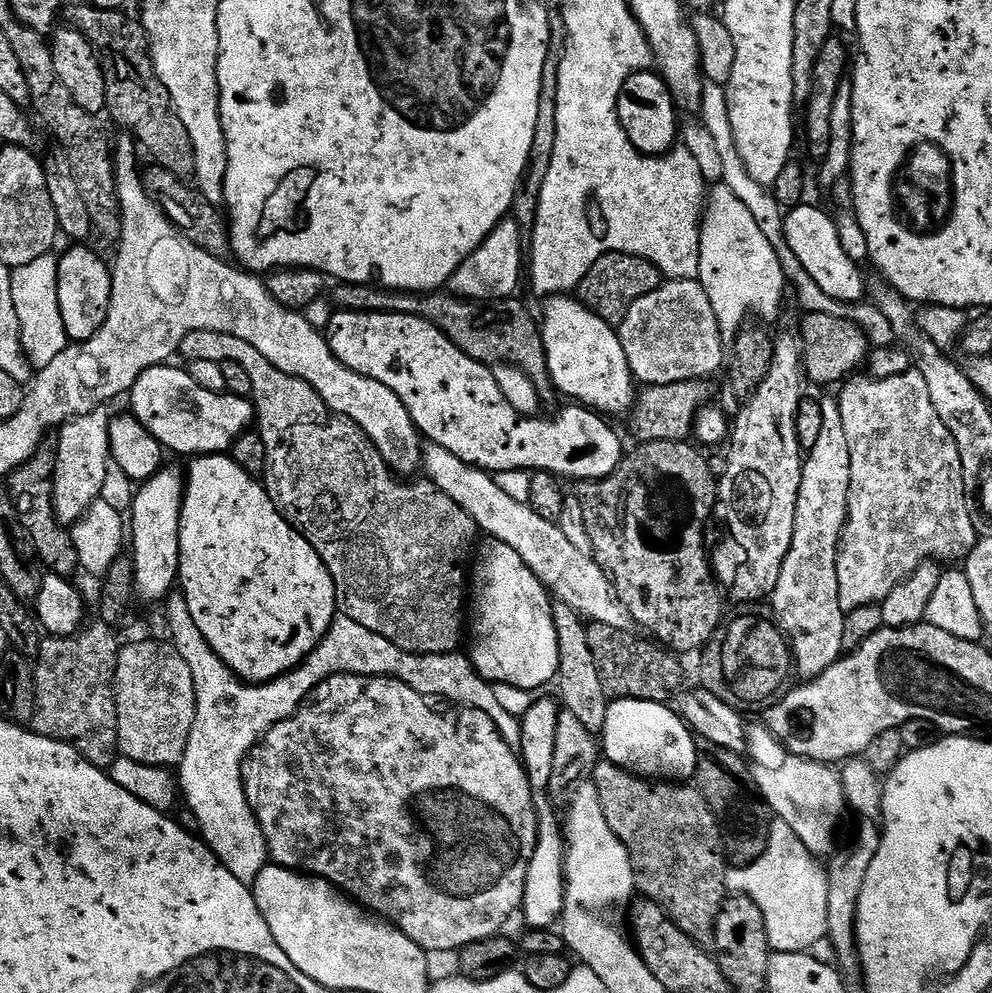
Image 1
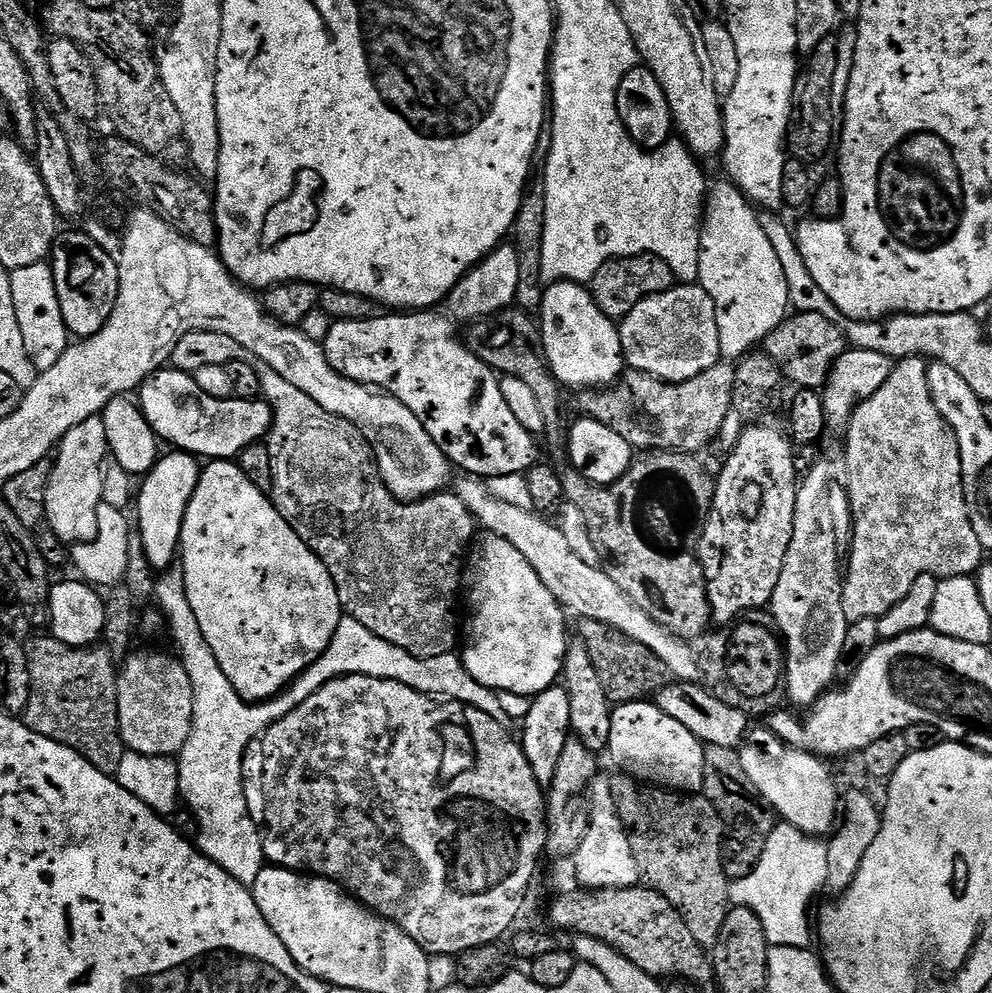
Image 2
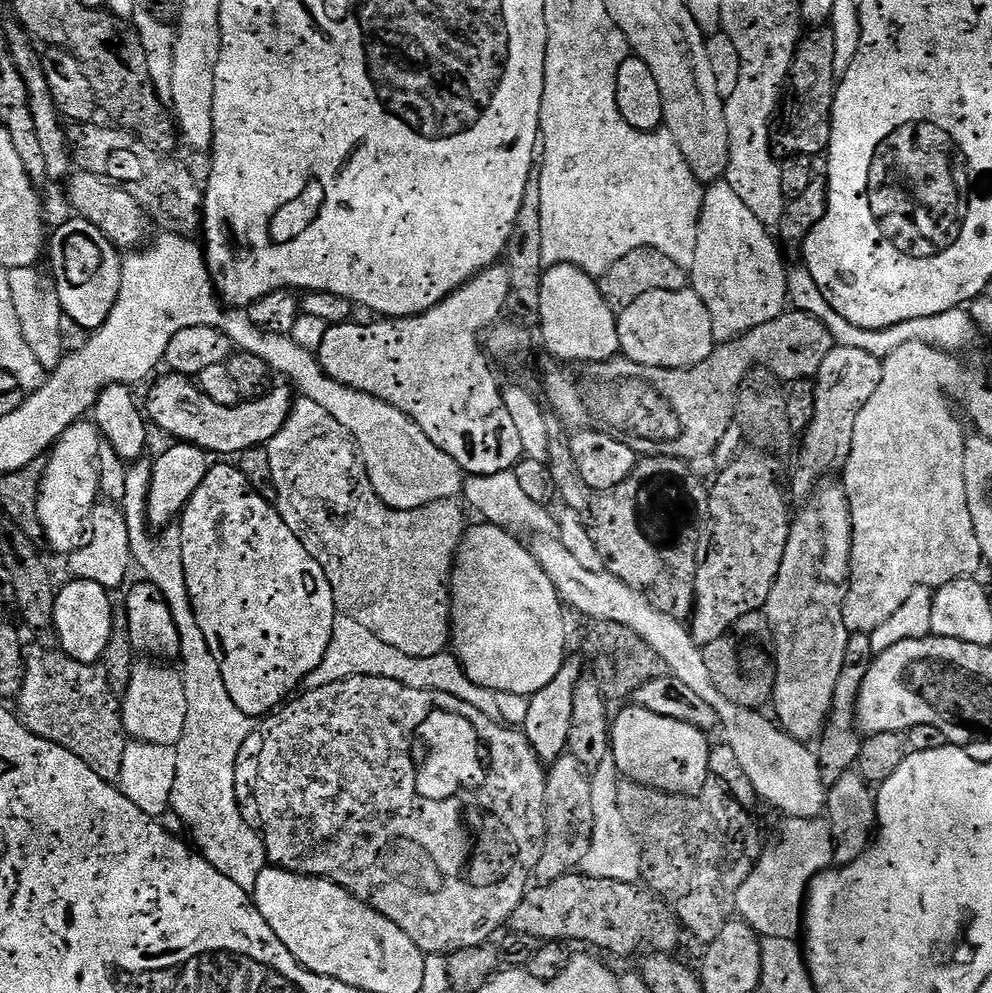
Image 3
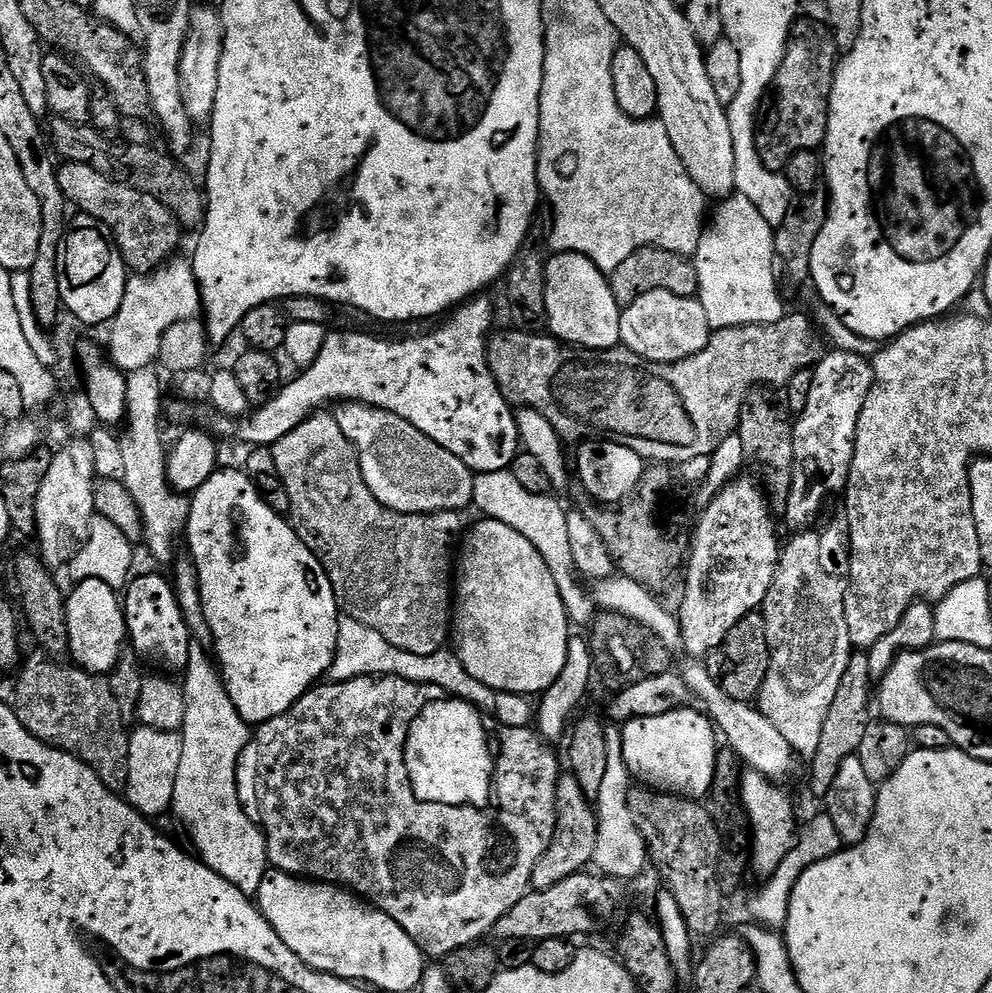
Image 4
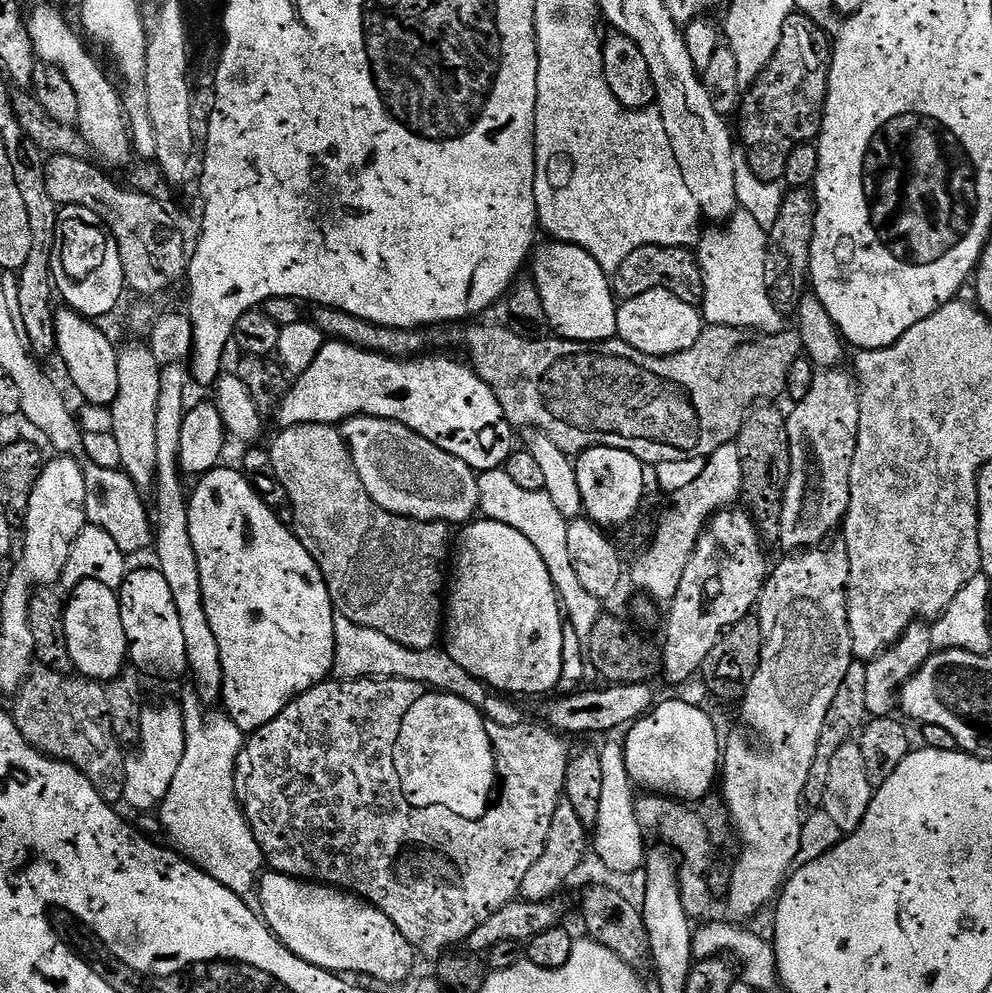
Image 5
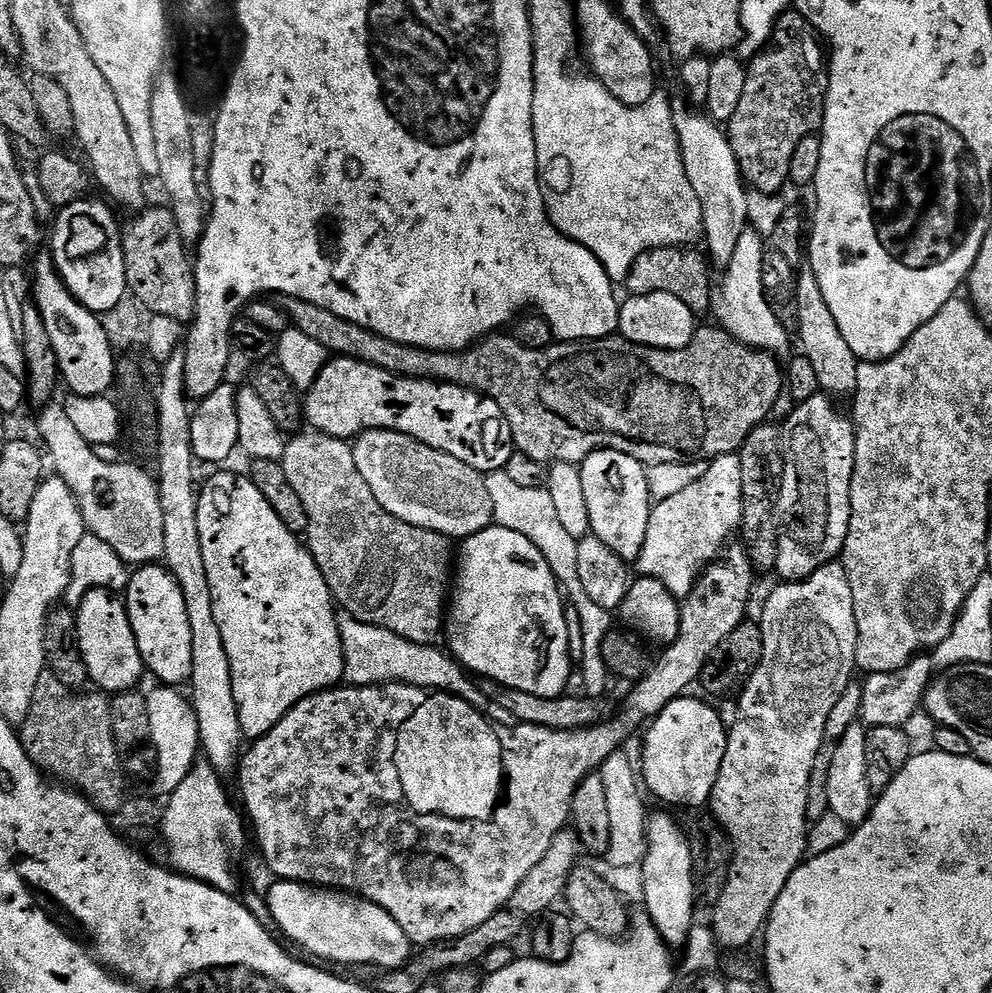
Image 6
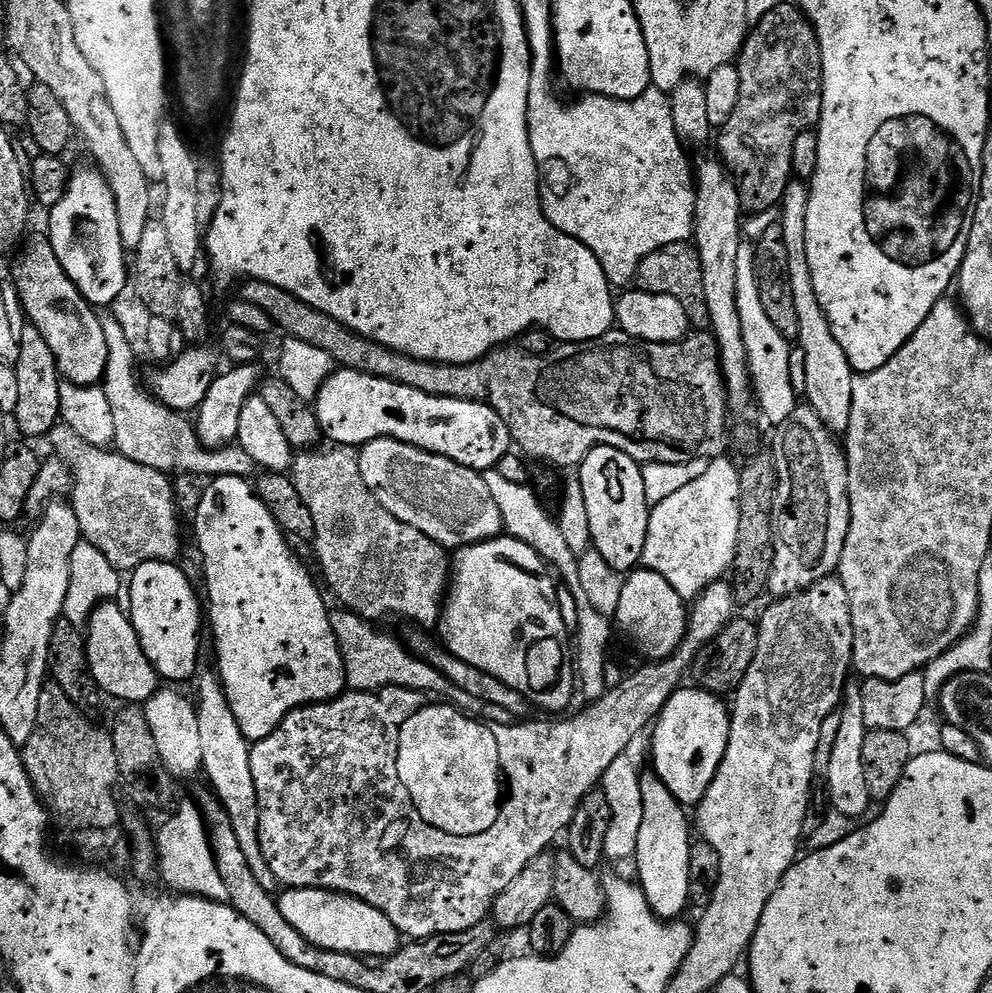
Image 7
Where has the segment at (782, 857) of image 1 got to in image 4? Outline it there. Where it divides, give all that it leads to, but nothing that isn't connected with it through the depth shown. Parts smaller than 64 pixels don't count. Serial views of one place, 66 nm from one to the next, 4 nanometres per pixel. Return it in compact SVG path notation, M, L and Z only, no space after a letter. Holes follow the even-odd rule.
M820 814L820 816L814 817L805 828L803 825L799 829L798 839L795 846L790 850L790 854L786 854L786 858L782 858L782 866L778 866L778 870L774 870L774 874L761 883L764 885L761 886L760 893L749 902L748 908L752 911L751 919L765 928L783 929L788 917L790 896L798 878L802 878L802 874L807 868L814 866L816 862L822 862L826 858L830 858L835 852L841 851L841 848L840 835L828 815Z

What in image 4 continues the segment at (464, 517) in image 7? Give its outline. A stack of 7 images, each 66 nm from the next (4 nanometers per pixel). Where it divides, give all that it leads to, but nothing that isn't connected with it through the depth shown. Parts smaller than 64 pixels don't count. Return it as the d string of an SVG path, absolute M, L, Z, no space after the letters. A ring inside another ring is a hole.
M344 402L339 405L340 412L335 413L338 426L342 426L342 434L346 434L348 441L356 447L360 455L362 478L366 478L366 486L390 510L405 512L406 514L430 514L431 512L459 512L472 504L474 494L474 473L467 468L450 450L438 446L422 430L410 426L406 418L398 418L398 414L390 414L381 408L371 408L369 404L354 404Z

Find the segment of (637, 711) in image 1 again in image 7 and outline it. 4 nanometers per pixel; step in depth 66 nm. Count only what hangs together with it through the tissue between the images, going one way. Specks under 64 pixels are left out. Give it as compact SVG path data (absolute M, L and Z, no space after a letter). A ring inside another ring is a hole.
M681 686L654 721L651 767L680 804L695 806L706 794L714 774L718 774L718 766L722 766L730 742L732 713L717 693L705 692L699 686L688 687Z

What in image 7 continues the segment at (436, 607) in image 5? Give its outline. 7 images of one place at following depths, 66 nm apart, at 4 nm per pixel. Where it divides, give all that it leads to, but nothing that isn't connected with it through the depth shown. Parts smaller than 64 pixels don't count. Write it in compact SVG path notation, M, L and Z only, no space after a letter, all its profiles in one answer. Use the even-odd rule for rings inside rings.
M321 447L319 450L301 451L299 455L293 459L290 475L294 486L298 490L298 494L302 498L302 502L306 502L306 510L310 510L310 518L314 518L314 530L316 531L314 547L316 547L316 558L320 562L320 568L324 571L325 578L328 579L329 586L332 587L337 598L344 603L341 605L343 605L347 611L354 612L369 622L380 622L376 620L384 620L387 616L401 616L404 620L413 620L413 622L416 623L413 625L419 626L421 629L435 629L440 623L440 614L444 607L446 593L450 587L449 549L442 547L438 542L434 542L434 538L422 534L422 530L414 530L414 526L410 526L406 522L394 518L394 514L390 514L390 510L386 510L386 506L382 506L382 502L378 502L378 498L372 493L370 486L366 486L366 478L362 478L360 457L351 447L327 447L328 448Z

